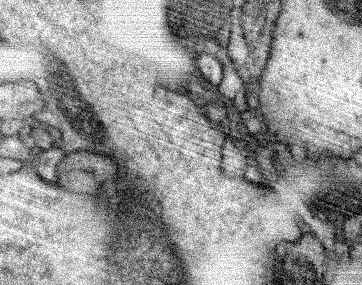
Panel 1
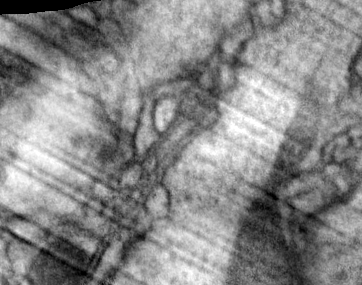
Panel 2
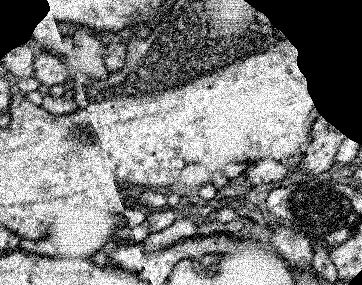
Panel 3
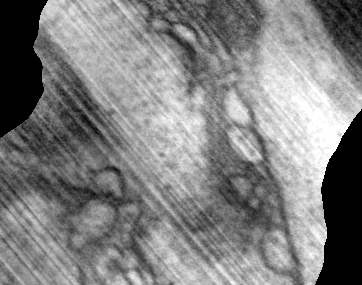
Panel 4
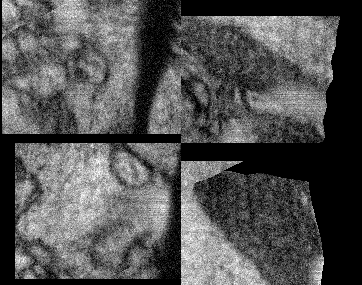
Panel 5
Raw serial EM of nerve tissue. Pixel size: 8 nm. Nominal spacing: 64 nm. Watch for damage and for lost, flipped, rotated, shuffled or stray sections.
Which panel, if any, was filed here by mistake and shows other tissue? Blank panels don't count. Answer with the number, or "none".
none

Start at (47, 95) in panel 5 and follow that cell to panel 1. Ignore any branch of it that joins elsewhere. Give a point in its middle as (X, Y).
(101, 167)

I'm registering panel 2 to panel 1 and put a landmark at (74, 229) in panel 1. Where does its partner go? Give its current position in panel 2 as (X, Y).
(327, 247)

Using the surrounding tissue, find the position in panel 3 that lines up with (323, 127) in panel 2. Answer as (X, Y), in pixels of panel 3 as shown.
(50, 126)

